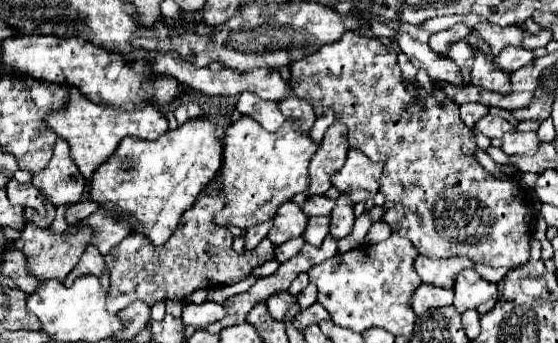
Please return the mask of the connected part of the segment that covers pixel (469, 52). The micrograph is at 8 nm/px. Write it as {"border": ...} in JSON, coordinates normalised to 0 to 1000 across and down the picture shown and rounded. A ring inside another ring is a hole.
{"border":[[[823,120],[823,125],[808,125],[805,131],[805,155],[801,155],[826,201],[833,195],[844,195],[848,190],[848,143],[833,125],[833,120]]]}

